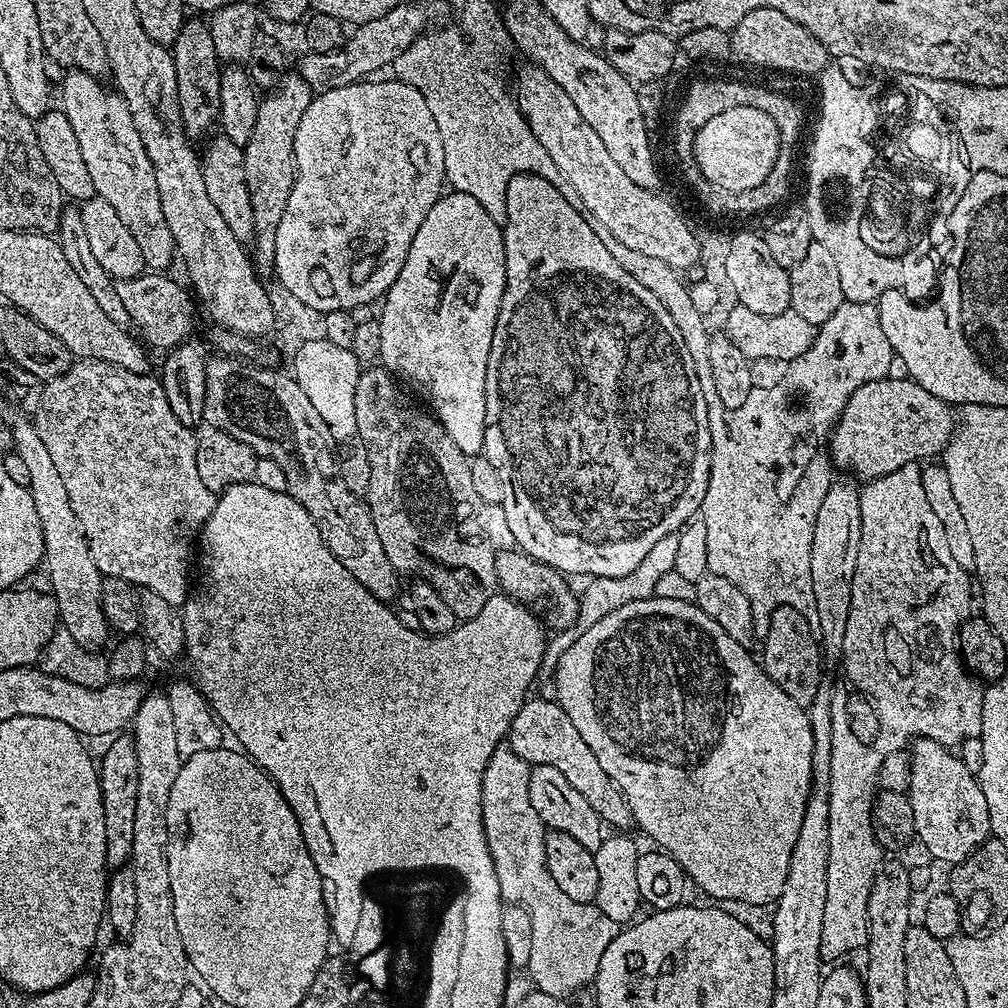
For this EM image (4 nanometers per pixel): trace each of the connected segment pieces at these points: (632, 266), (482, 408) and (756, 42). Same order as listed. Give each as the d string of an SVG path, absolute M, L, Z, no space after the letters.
M600 228L599 234L602 238L602 246L606 246L606 250L610 250L610 254L614 254L614 258L618 261L618 266L622 266L622 270L626 270L626 274L638 278L638 282L642 282L642 286L646 286L646 290L650 290L650 294L654 294L654 298L658 298L658 302L662 302L662 306L666 306L666 310L670 310L670 318L674 318L674 326L678 326L678 330L682 334L682 342L686 342L686 350L692 359L694 374L702 386L702 394L708 403L708 429L712 439L712 465L710 466L710 478L706 486L704 501L701 502L698 513L699 519L703 520L706 526L706 562L708 563L708 571L726 578L726 582L734 582L734 586L738 586L738 590L742 590L742 594L746 594L746 598L750 598L750 610L754 614L754 625L756 626L767 625L770 614L778 606L790 606L794 610L798 610L798 614L815 618L818 614L818 609L814 607L814 586L810 586L810 545L814 543L814 521L818 519L818 510L822 507L822 498L826 498L826 490L830 490L830 486L834 483L834 475L832 476L834 465L831 459L824 458L824 460L818 461L817 464L816 459L820 456L820 448L822 452L822 442L829 439L830 429L835 424L836 419L842 414L850 394L854 394L854 390L858 390L858 386L866 386L866 382L885 379L891 373L888 371L891 370L892 364L894 365L894 353L890 346L890 341L886 339L886 334L882 330L882 322L880 321L876 304L846 302L842 306L838 306L838 310L834 310L834 314L830 314L830 318L826 318L826 322L819 325L817 334L813 338L810 347L787 365L788 380L796 387L796 392L800 395L800 405L796 409L792 409L784 401L782 393L771 392L770 389L760 388L760 386L753 387L752 393L746 398L746 402L742 402L742 406L727 408L722 406L722 402L718 399L718 394L714 394L714 378L710 378L710 362L706 358L709 333L707 331L704 332L706 317L698 314L698 310L690 303L689 285L687 283L683 284L680 281L681 273L677 269L670 267L666 262L662 262L660 258L650 258L650 254L638 254L638 250L630 250L630 246L624 245L623 242L618 242L618 238L614 238L614 234L610 234L610 230Z
M455 190L441 195L440 199L434 202L434 206L430 206L430 214L426 214L426 218L422 218L422 226L418 226L418 234L414 234L414 242L410 242L410 254L406 254L406 262L402 262L402 270L398 274L398 278L394 282L394 286L390 286L387 292L382 297L382 305L384 309L378 313L378 319L380 322L380 329L382 330L382 350L380 351L379 363L383 365L387 371L395 374L397 377L405 376L408 380L413 380L426 395L432 399L432 405L430 405L431 411L434 413L437 420L444 425L446 434L450 434L450 438L454 440L454 446L458 446L458 450L462 450L462 454L469 458L481 455L484 450L484 427L486 426L486 366L488 365L488 359L490 358L490 342L494 338L494 326L498 322L498 310L502 306L502 294L506 290L506 258L504 257L504 230L501 225L494 222L494 218L490 218L490 214L486 214L486 210L482 210L482 206L479 205L474 198L470 198L470 194L462 194Z
M773 8L750 10L750 14L746 14L746 18L739 20L730 29L730 35L732 37L732 56L740 59L744 64L753 64L756 68L773 68L776 72L797 72L800 76L813 75L812 77L815 77L823 72L830 63L828 48L822 46L818 42L818 38L814 38L814 34L810 34L810 30L806 30L806 26L786 18L786 14L782 14L782 10Z

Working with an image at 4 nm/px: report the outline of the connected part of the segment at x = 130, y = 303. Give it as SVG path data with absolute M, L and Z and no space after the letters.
M156 270L129 280L115 281L118 298L122 298L122 306L126 306L126 314L130 314L132 324L140 327L139 335L149 345L152 343L154 347L161 350L177 348L183 340L193 335L192 300L194 304L194 296L183 283L181 284L171 280L168 274L161 274Z

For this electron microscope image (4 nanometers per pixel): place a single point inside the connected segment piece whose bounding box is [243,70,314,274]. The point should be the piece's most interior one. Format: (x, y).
(270, 167)

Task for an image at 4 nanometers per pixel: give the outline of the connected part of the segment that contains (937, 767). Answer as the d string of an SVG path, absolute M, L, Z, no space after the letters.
M917 738L911 741L910 755L910 786L907 796L913 807L915 839L924 843L924 848L936 860L945 860L948 866L955 866L963 862L983 840L989 839L992 831L990 814L986 806L986 797L982 795L980 781L955 756L953 749L946 744L939 744L933 740Z

